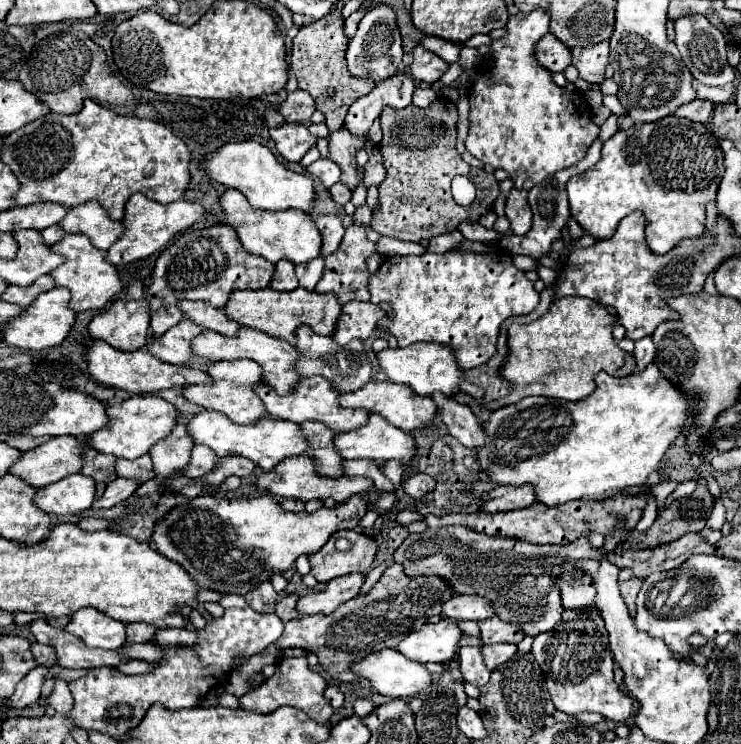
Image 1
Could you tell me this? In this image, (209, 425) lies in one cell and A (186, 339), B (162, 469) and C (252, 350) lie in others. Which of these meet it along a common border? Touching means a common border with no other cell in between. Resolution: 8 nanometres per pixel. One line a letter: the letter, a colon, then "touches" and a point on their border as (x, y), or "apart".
A: apart
B: touches (190, 433)
C: apart

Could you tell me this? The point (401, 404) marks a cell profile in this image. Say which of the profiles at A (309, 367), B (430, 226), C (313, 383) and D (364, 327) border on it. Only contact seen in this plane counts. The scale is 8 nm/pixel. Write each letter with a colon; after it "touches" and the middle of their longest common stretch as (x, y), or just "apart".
A: touches (358, 389)
B: apart
C: touches (351, 407)
D: apart

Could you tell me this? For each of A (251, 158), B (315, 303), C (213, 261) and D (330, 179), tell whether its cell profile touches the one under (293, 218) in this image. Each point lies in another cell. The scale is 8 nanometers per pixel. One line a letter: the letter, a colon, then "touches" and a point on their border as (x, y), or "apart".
A: touches (263, 208)
B: apart
C: touches (244, 247)
D: apart

